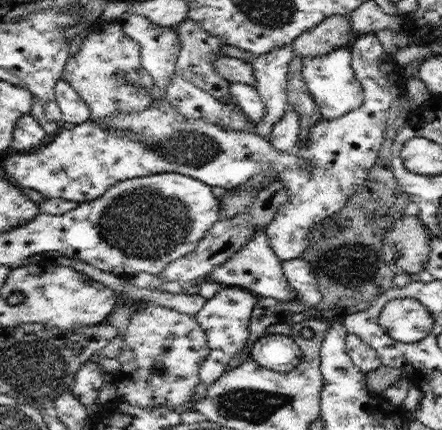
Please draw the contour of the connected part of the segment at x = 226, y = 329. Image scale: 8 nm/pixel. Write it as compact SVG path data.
M240 287L220 288L220 292L214 298L207 300L206 305L200 309L195 318L206 332L210 353L201 364L199 377L207 387L214 384L223 372L226 371L228 362L241 353L250 336L249 322L252 318L254 306L258 303L258 296Z

